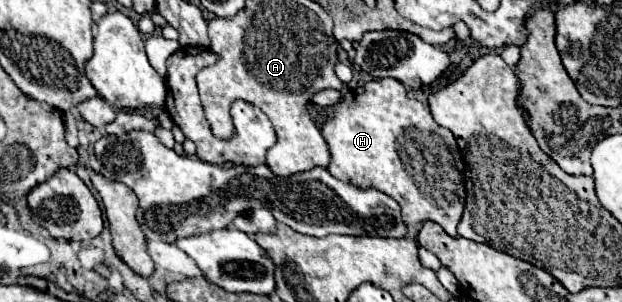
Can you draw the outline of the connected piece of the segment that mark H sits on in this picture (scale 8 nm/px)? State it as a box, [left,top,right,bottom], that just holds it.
[321,79,465,237]

